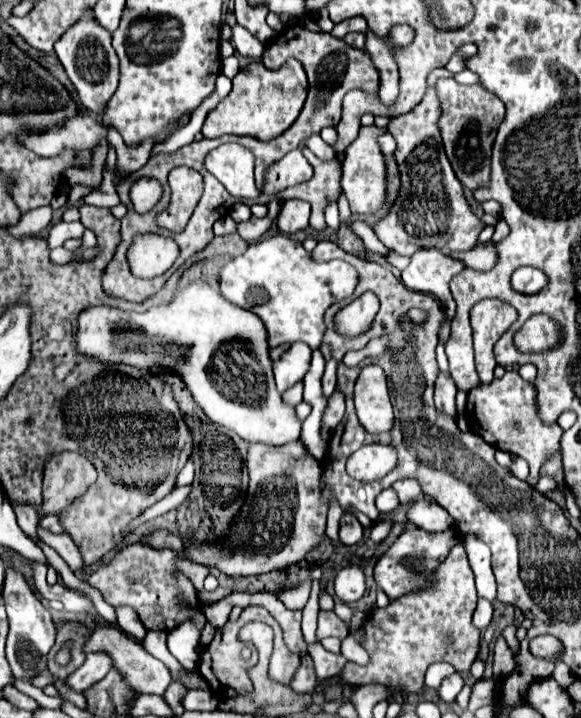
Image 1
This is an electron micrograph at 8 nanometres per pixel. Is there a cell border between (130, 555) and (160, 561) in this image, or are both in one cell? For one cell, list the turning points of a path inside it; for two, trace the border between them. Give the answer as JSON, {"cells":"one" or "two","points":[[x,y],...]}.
{"cells":"one","points":[[145,551]]}

